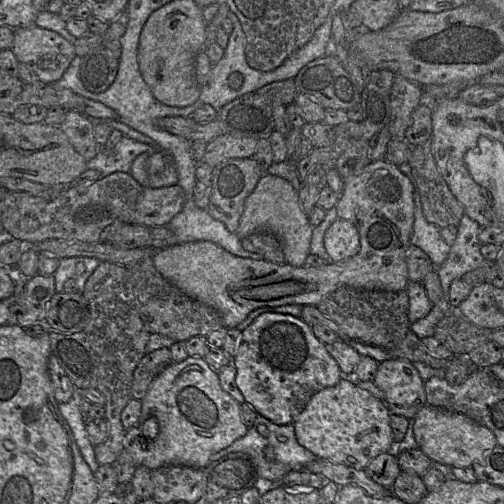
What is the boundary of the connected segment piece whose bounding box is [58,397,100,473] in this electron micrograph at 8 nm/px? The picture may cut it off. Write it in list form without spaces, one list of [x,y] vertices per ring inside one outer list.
[[[72,397],[66,403],[58,404],[58,409],[71,429],[73,438],[79,448],[79,451],[94,473],[100,466],[95,458],[94,447],[88,439],[86,431],[86,422],[83,420],[81,412],[74,398]]]

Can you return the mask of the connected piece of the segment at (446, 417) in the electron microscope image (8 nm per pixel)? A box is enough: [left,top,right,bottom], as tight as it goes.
[414,405,498,467]

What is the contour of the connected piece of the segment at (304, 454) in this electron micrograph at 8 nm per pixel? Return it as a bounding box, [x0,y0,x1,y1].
[241,414,317,470]

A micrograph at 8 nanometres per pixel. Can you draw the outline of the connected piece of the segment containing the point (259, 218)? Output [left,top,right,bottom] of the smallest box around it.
[236,173,314,266]

